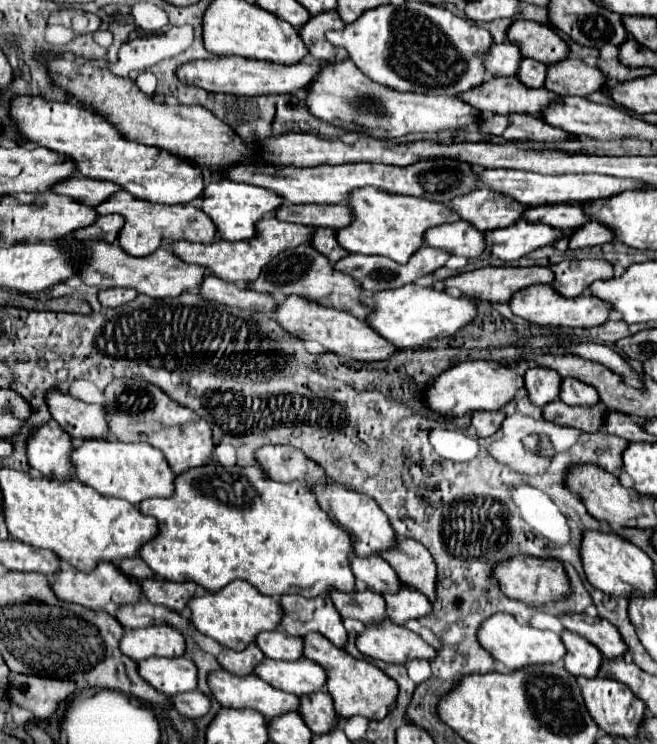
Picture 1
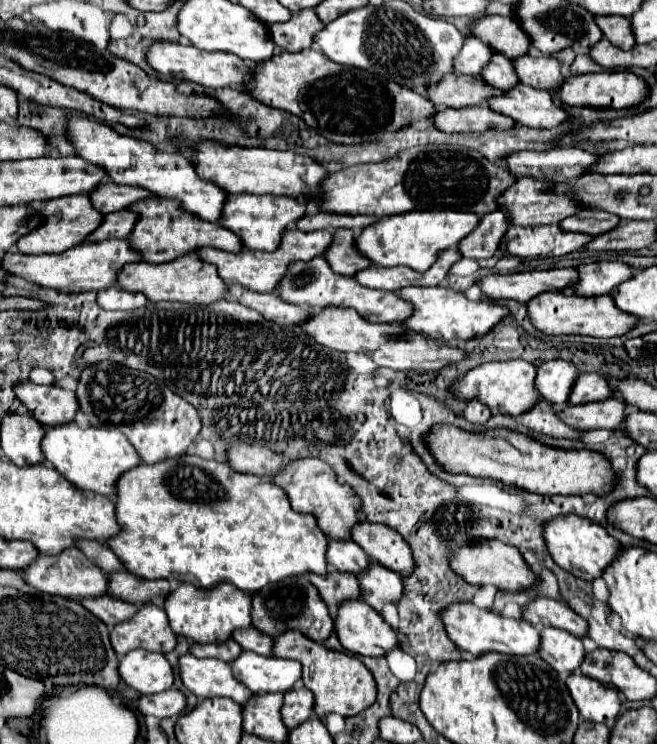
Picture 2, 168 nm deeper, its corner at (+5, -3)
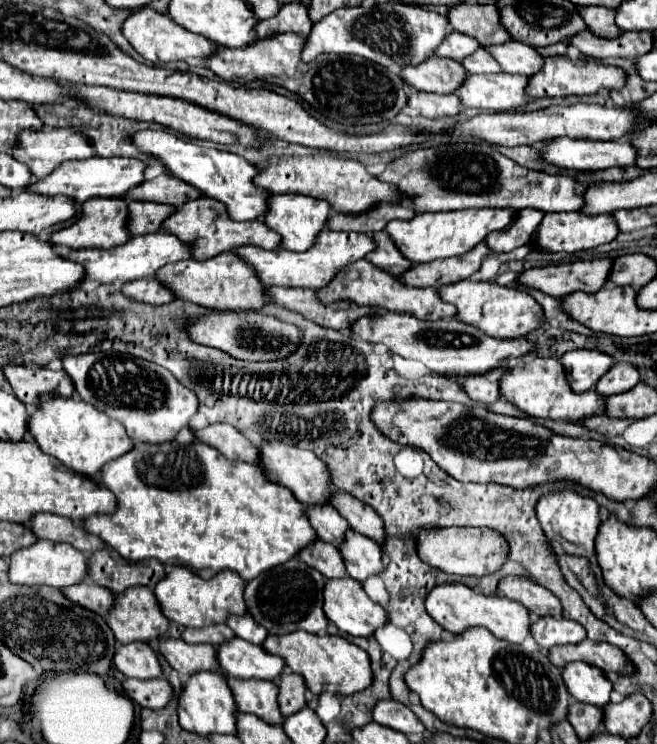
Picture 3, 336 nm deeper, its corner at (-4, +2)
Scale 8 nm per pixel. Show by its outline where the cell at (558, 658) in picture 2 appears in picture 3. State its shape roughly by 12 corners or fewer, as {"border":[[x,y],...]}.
{"border":[[540,617],[530,633],[544,651],[580,643],[584,627],[566,617]]}

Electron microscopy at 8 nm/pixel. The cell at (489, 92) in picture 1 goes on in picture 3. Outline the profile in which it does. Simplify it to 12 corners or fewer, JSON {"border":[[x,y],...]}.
{"border":[[430,55],[402,67],[418,91],[454,93],[466,77],[454,59]]}

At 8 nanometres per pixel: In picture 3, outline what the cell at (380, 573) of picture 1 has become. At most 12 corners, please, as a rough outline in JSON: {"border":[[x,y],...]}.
{"border":[[330,503],[304,505],[316,535],[342,543],[346,519]]}

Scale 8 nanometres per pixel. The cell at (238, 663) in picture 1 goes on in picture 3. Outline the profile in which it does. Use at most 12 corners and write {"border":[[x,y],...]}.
{"border":[[224,623],[184,629],[186,643],[222,645],[234,637]]}

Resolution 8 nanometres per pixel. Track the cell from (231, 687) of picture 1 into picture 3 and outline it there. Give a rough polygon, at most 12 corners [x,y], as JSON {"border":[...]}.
{"border":[[148,643],[182,679],[220,669],[210,643]]}

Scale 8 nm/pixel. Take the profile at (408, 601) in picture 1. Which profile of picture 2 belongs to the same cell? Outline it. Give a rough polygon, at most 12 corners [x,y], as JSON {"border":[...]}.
{"border":[[377,562],[359,576],[363,600],[377,612],[397,604],[403,578]]}

